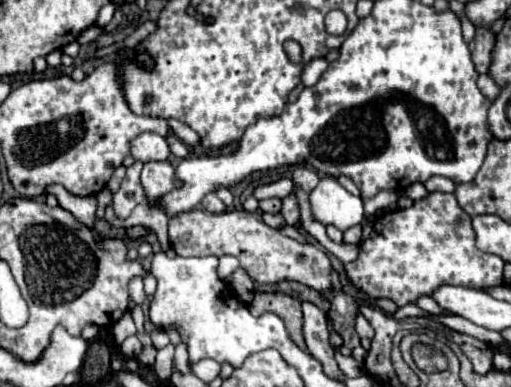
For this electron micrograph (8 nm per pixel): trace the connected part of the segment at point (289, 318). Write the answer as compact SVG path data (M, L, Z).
M256 293L250 303L250 313L254 317L262 313L276 313L284 323L294 339L294 343L302 349L306 349L302 339L302 305L298 299L286 295L286 293Z

